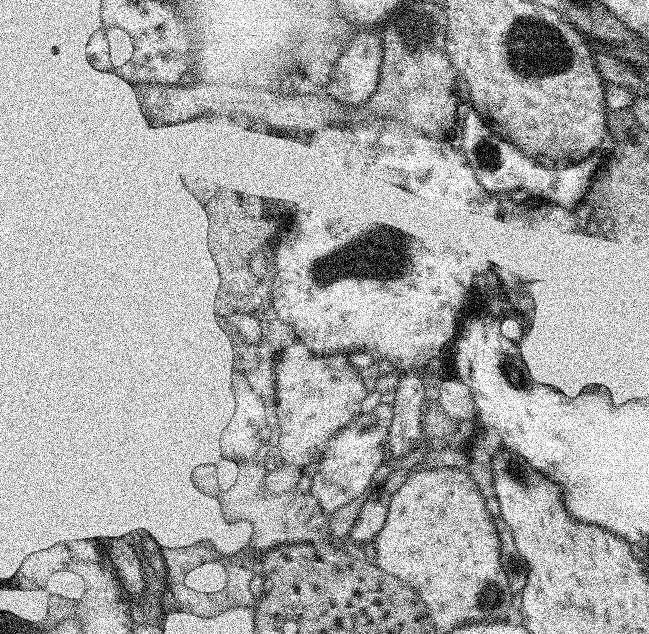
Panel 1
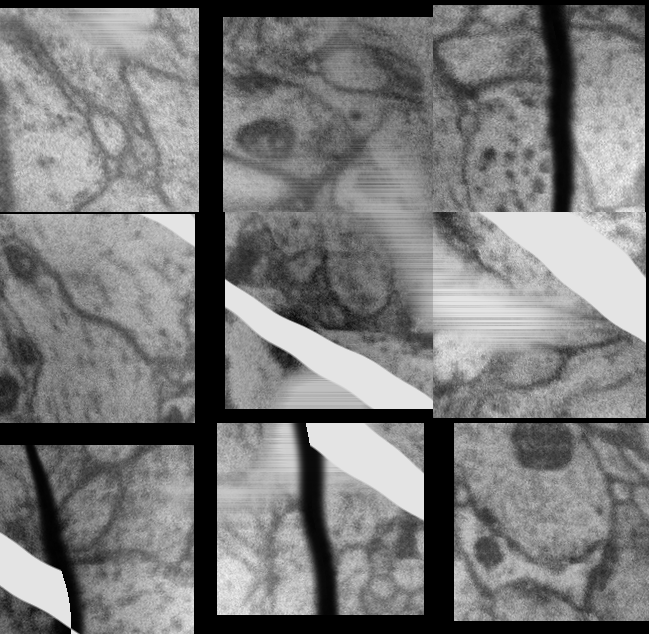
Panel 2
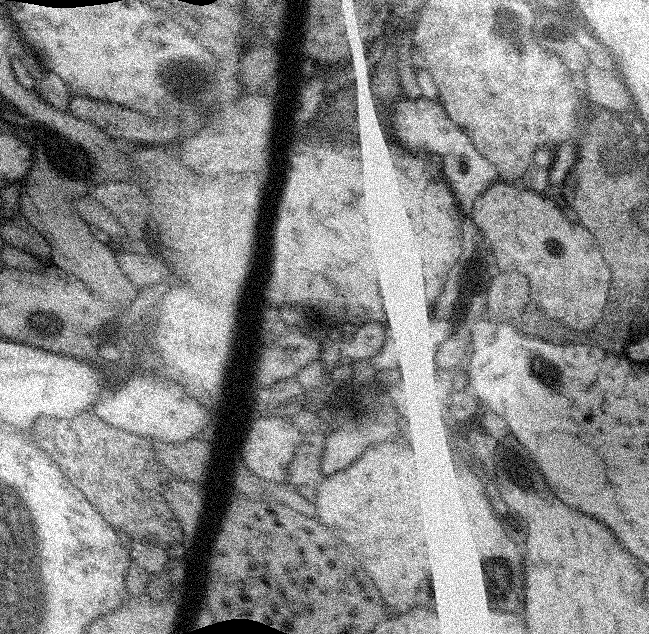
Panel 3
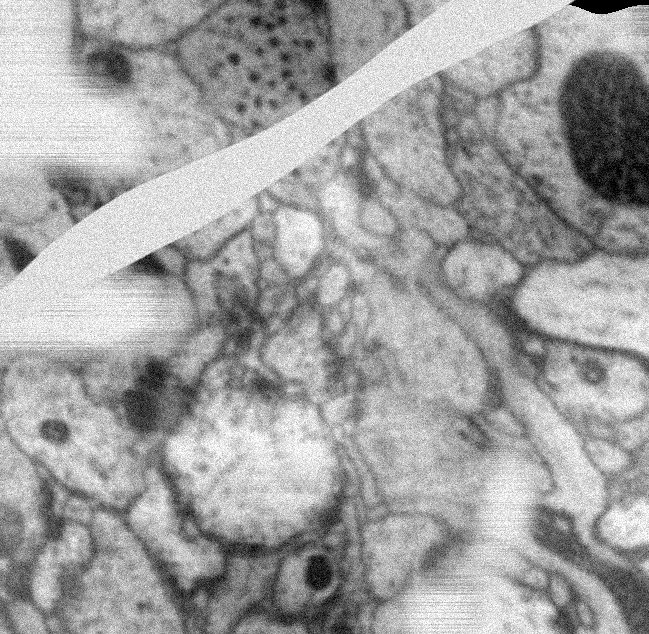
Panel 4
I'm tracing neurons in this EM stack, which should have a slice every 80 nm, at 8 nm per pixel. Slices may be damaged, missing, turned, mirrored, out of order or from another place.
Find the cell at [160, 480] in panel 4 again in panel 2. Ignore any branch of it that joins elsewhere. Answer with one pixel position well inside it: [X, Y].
[498, 564]

